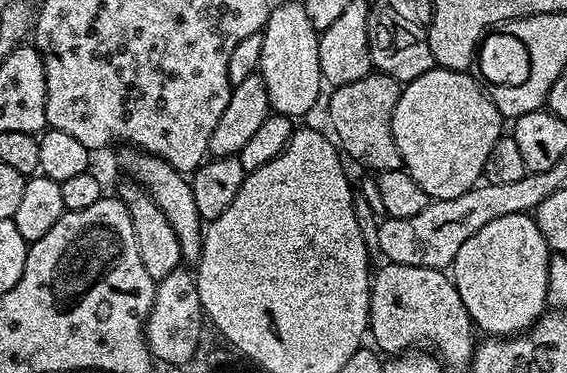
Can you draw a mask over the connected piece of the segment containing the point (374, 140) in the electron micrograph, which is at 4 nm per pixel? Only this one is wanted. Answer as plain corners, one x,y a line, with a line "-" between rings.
373,73
362,77
362,81
350,81
350,85
342,85
331,92
328,99
331,134
339,150
358,166
365,167
368,170
365,172
399,171
404,166
392,136
394,105
398,105
401,90
402,84
394,77

